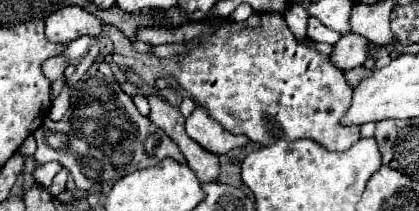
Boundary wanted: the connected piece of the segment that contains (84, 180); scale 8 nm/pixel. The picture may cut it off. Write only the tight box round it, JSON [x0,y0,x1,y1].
[34,65,188,191]

